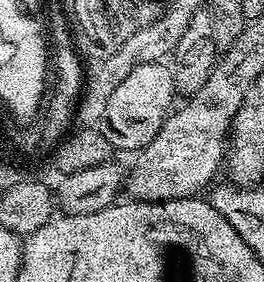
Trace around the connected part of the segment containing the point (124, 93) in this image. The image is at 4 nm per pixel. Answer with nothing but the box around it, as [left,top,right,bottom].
[101,63,177,154]

